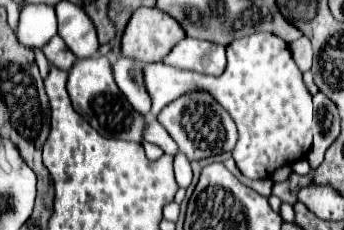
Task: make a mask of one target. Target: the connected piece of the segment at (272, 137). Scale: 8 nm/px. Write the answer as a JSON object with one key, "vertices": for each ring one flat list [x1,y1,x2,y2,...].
{"vertices":[[253,33,247,37,241,37,237,41,231,41,227,45,227,69,221,77,209,77,193,71,183,71,165,63,151,63,143,67,145,71,145,85,147,91,153,99,153,109,151,115,157,117,165,105,175,101,175,97,183,97,185,93,195,93,203,91,209,93,217,103,223,105,223,109,231,115,231,119,239,129,239,139,232,151,232,157,239,167,239,171,249,177,249,179,265,179,271,177,279,167,303,159,313,143,313,103,311,103,311,93,307,91,303,83,303,73,299,71,297,63,293,61,293,55,289,51,289,45,273,35,273,33]]}

